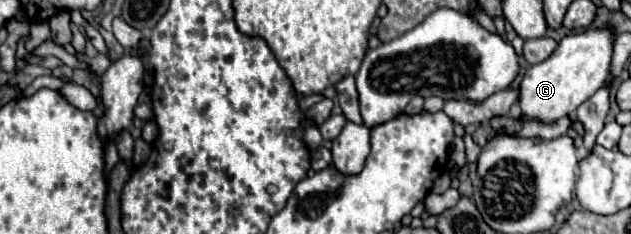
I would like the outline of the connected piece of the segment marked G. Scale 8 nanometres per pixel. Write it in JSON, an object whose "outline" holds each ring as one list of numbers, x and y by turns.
{"outline":[[613,26,587,28,583,32,567,34,547,60,529,66,519,86,521,118,537,118,541,122,553,124,561,116,571,116,579,104,583,104,605,84,613,56,613,34]]}

